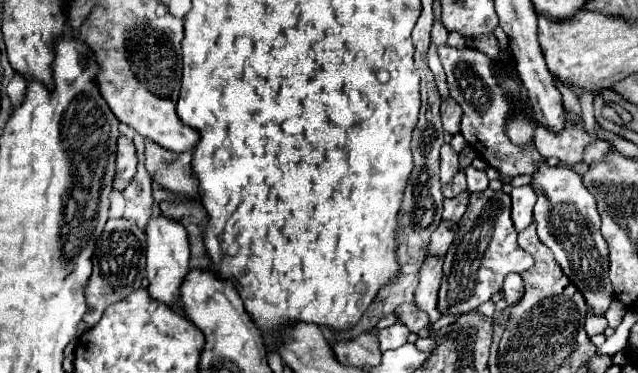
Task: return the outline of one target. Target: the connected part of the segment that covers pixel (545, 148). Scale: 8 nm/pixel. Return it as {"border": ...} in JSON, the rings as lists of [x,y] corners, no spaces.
{"border":[[[566,111],[566,127],[564,127],[562,135],[554,135],[554,133],[546,131],[546,127],[542,127],[542,125],[538,125],[536,135],[534,135],[536,149],[540,151],[542,157],[546,157],[546,159],[558,157],[562,163],[568,163],[568,165],[582,161],[584,147],[588,143],[592,143],[594,139],[596,139],[596,135],[586,133],[582,123],[572,125],[568,111]]]}

